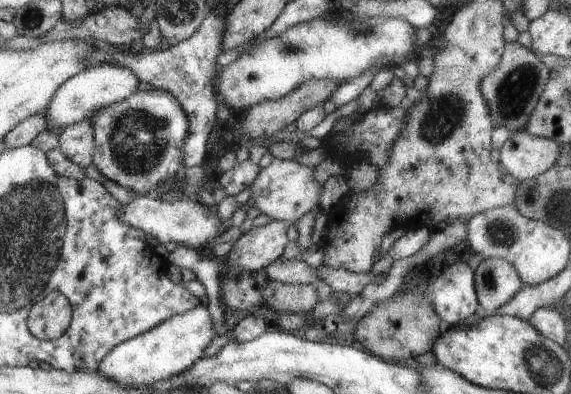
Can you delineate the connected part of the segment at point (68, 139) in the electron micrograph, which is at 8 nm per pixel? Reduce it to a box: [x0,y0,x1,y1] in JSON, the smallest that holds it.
[58,120,94,169]

